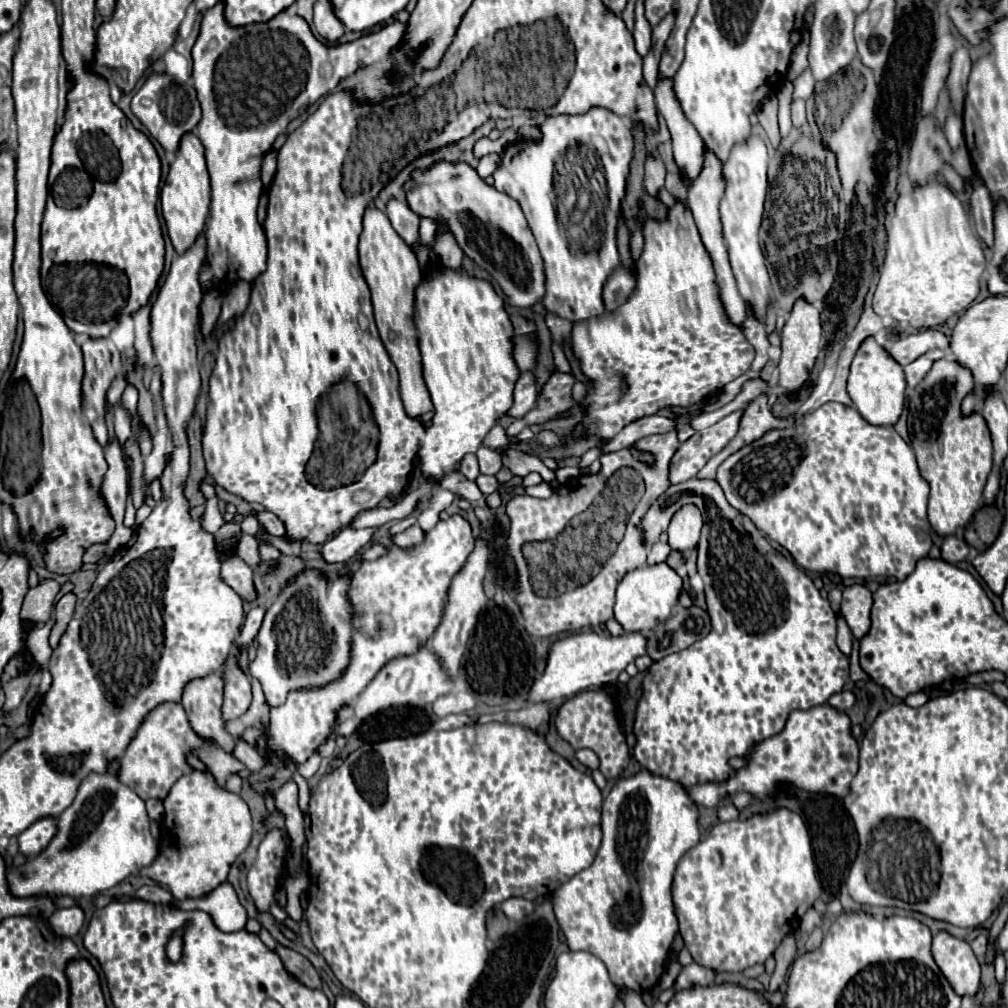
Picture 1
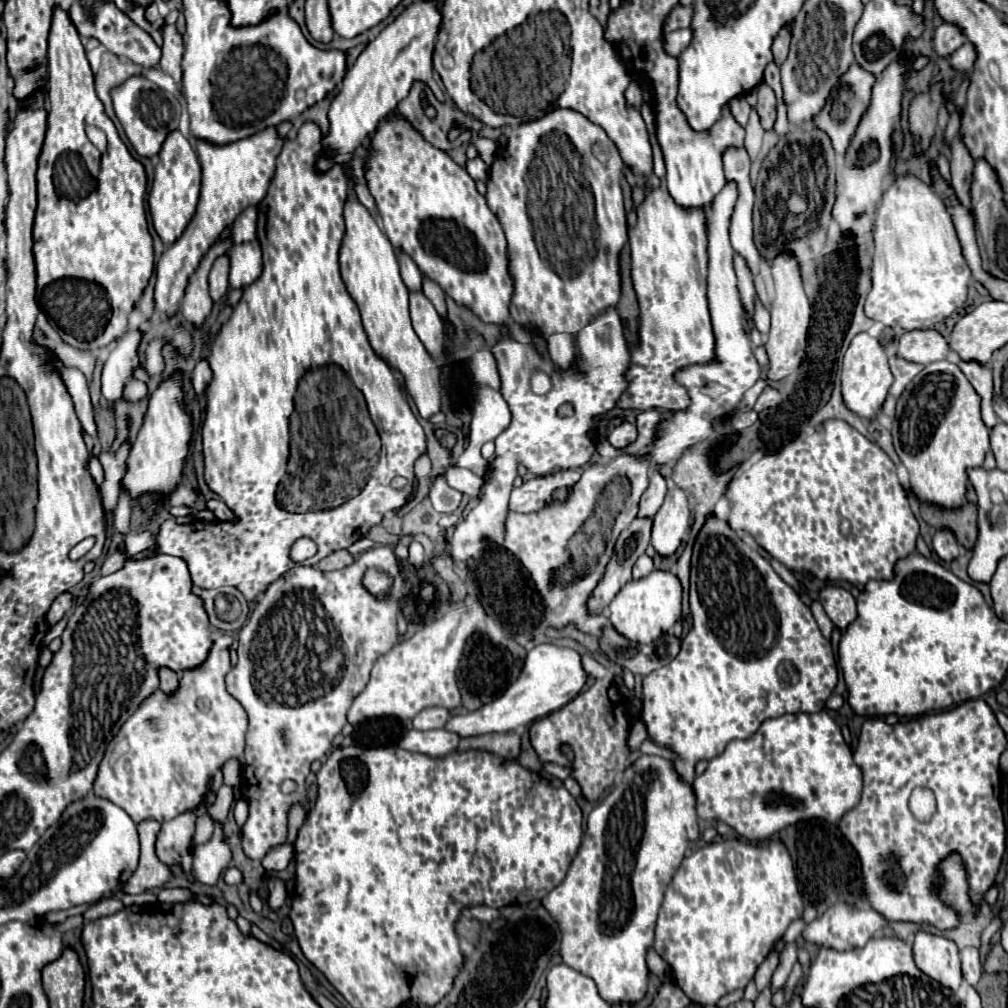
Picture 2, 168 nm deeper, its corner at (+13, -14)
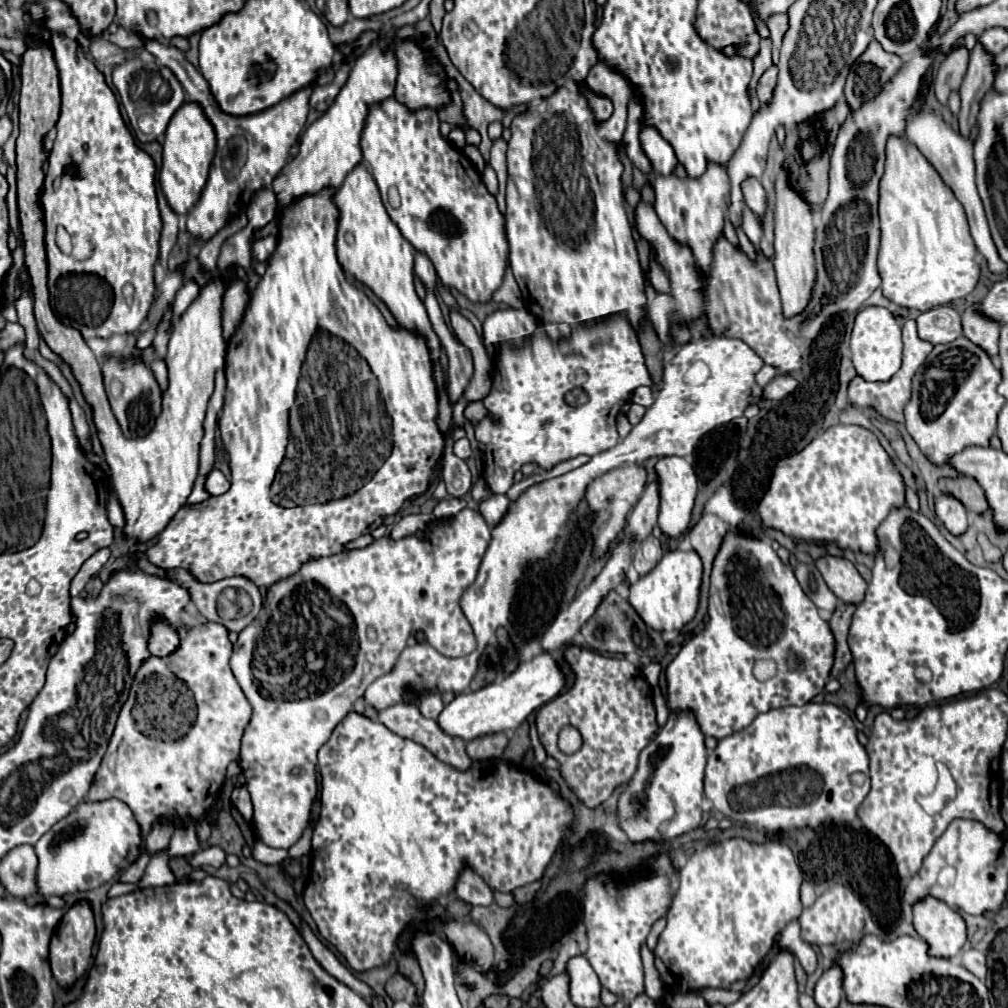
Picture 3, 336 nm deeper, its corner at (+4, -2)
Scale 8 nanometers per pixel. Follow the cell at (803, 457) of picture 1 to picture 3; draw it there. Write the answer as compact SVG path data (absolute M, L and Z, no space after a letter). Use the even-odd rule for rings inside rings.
M835 425L829 427L829 431L821 433L817 439L813 439L803 451L781 459L775 465L769 489L759 501L759 513L767 527L779 529L793 539L817 543L833 541L839 547L849 547L861 553L875 553L875 527L879 527L891 507L901 505L905 505L903 477L893 467L891 457L879 445L877 437L857 425Z

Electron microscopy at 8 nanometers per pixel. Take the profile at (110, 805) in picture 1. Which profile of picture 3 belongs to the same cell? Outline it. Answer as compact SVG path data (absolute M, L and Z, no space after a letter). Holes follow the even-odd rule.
M119 799L97 803L83 801L73 813L51 827L51 831L47 831L47 835L43 835L35 845L35 853L39 857L39 893L43 897L51 897L97 889L135 861L141 847L141 829L125 803Z

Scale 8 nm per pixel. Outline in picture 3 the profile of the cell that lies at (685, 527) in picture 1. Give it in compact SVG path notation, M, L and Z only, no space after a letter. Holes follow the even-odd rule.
M677 455L661 457L655 463L655 473L657 473L657 485L659 485L659 527L665 535L679 537L689 527L691 509L697 495L697 475L693 467L683 457L677 457Z

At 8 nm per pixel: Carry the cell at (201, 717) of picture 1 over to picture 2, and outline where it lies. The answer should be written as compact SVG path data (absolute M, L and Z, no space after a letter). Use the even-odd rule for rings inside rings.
M158 671L160 675L160 691L164 691L166 695L174 695L178 691L180 685L180 677L174 671Z

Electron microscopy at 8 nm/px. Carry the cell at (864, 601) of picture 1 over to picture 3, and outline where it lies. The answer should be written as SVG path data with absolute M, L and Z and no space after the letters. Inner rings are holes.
M823 555L817 561L817 569L821 571L825 583L829 589L845 603L861 603L867 583L855 569L855 565L849 559Z

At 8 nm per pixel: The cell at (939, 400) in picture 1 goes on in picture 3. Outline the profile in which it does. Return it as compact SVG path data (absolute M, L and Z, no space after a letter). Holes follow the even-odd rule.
M959 337L951 343L933 347L933 351L927 355L925 363L919 367L919 371L913 377L913 397L905 407L907 431L915 439L919 449L927 455L929 461L937 465L947 465L947 459L963 451L963 447L989 445L989 439L997 429L997 415L1005 403L1005 397L997 393L999 383L1001 383L1001 371L993 365L985 349L981 349L967 337Z

